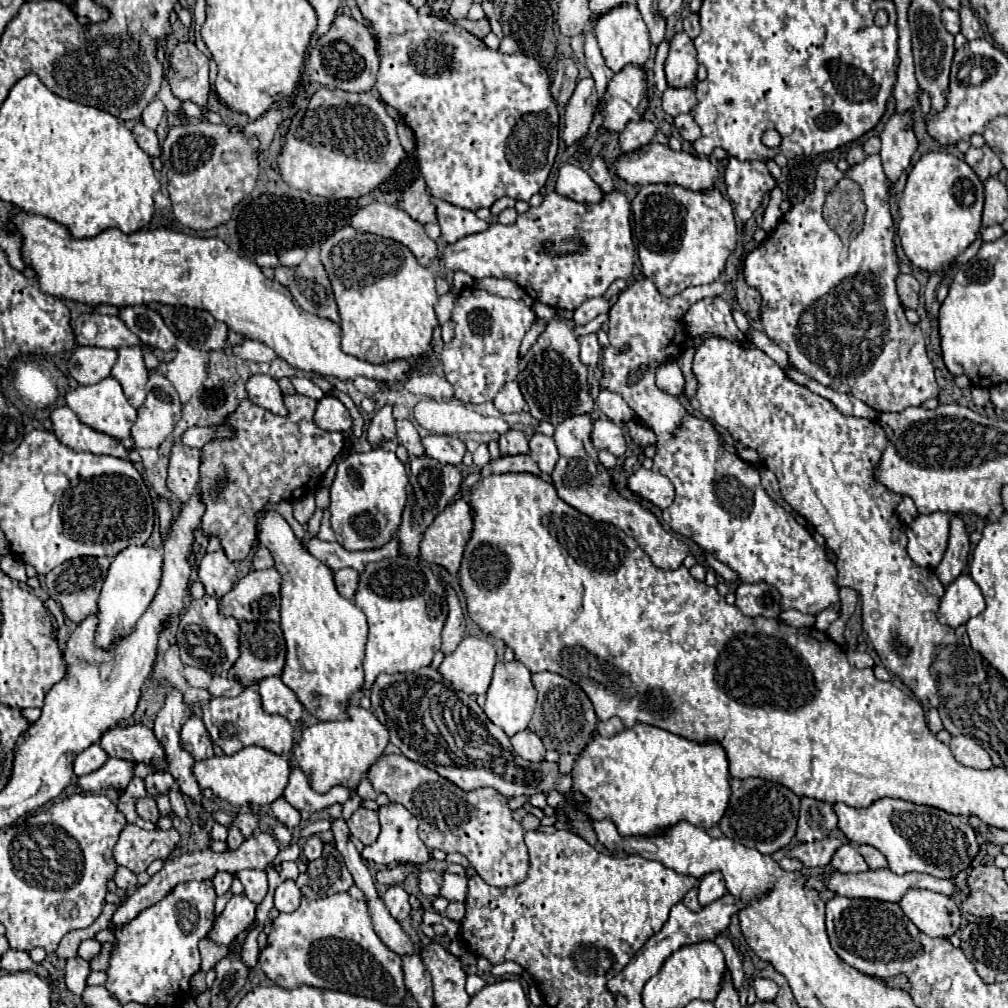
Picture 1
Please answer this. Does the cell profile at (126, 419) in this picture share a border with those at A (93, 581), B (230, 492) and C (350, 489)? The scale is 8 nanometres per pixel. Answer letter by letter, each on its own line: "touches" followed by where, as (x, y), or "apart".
A: apart
B: apart
C: apart

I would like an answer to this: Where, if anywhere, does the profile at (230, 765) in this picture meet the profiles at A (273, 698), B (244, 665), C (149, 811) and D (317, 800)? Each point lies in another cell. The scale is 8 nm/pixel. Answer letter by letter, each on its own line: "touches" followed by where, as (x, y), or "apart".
A: apart
B: apart
C: apart
D: touches (286, 781)

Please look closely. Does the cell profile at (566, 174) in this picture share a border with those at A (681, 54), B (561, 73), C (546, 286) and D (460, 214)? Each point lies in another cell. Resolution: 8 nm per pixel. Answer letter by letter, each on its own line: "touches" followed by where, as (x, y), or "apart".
A: apart
B: apart
C: touches (578, 201)
D: apart

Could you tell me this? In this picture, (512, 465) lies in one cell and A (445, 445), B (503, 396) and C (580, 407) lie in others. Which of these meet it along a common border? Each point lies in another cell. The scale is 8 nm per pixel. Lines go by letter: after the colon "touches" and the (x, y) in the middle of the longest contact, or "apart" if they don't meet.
A: apart
B: apart
C: apart

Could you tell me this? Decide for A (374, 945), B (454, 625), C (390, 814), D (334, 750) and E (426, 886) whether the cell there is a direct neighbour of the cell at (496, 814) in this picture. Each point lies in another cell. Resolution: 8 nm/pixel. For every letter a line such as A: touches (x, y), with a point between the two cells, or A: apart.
A: apart
B: apart
C: touches (418, 822)
D: touches (373, 765)
E: apart

